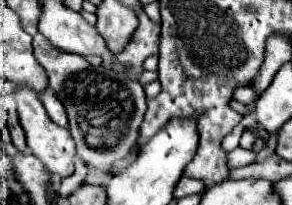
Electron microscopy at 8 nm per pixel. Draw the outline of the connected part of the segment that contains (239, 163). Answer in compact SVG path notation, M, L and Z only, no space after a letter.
M236 147L232 153L228 153L228 159L230 159L230 167L244 167L256 161L256 153L252 149Z

